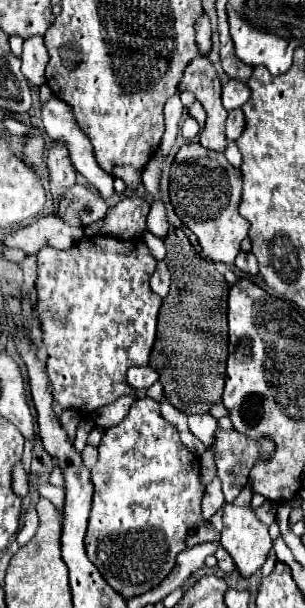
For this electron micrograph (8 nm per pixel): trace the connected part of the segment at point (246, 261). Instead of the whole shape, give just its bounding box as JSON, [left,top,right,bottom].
[235,253,257,275]

